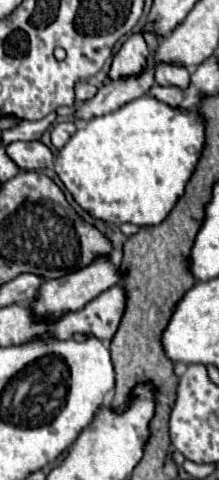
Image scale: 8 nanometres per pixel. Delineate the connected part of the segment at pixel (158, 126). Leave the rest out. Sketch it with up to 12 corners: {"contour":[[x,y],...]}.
{"contour":[[145,94],[85,122],[55,172],[111,224],[183,194],[201,118]]}

